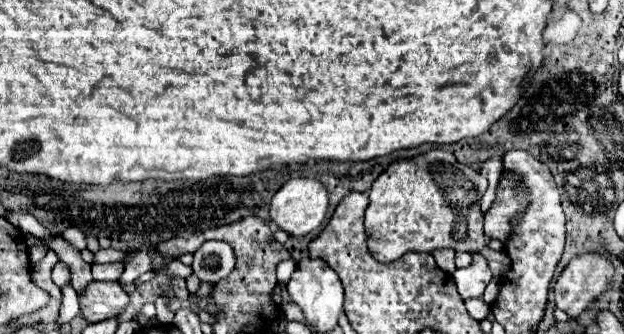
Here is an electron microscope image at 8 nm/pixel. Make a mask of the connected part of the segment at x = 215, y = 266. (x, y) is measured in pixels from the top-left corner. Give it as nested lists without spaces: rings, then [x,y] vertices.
[[[207,240],[195,252],[193,272],[199,276],[201,282],[219,282],[225,278],[235,266],[233,248],[227,242]]]

